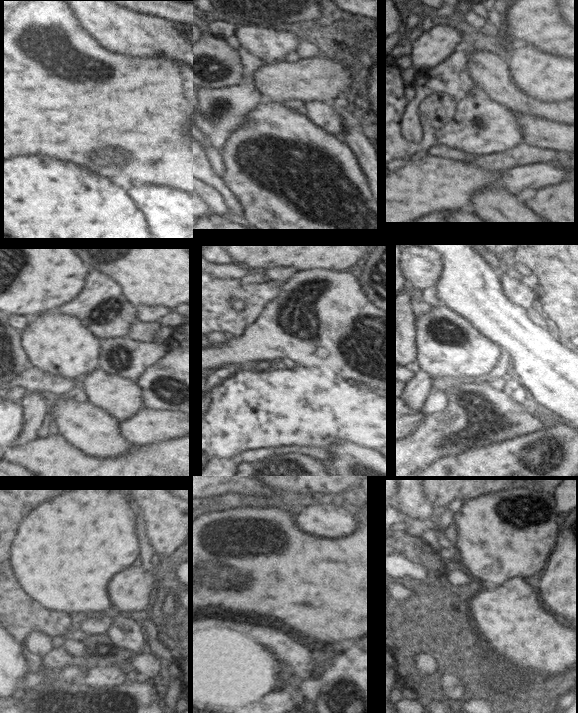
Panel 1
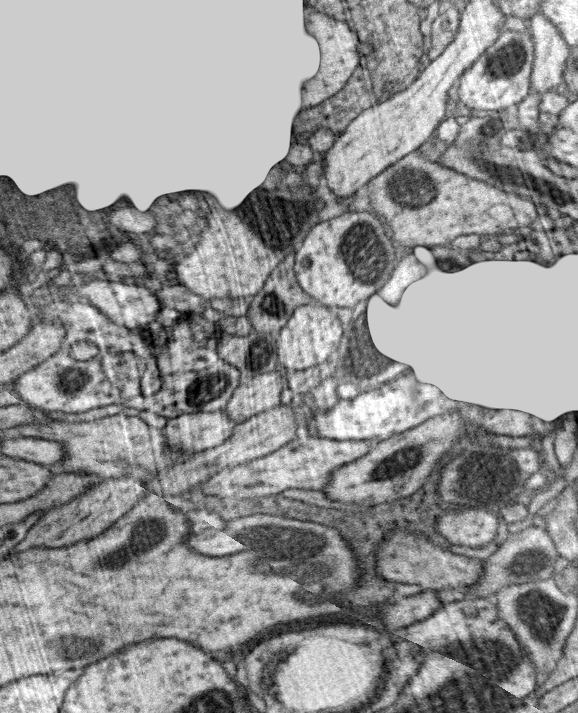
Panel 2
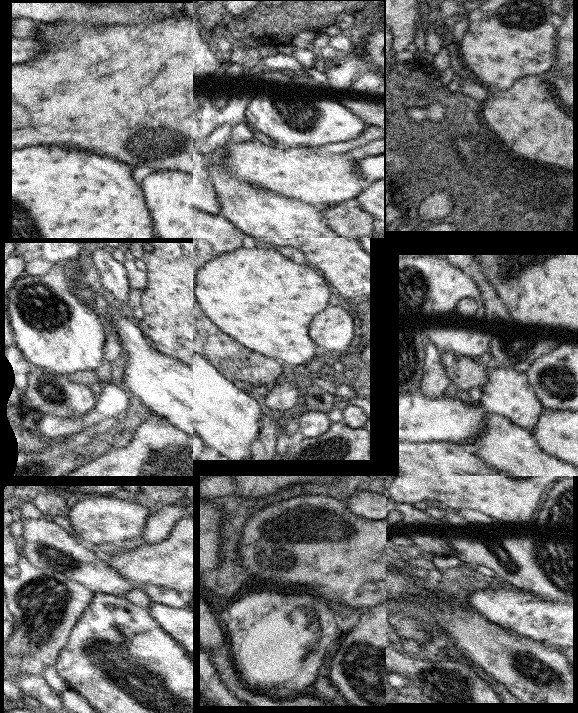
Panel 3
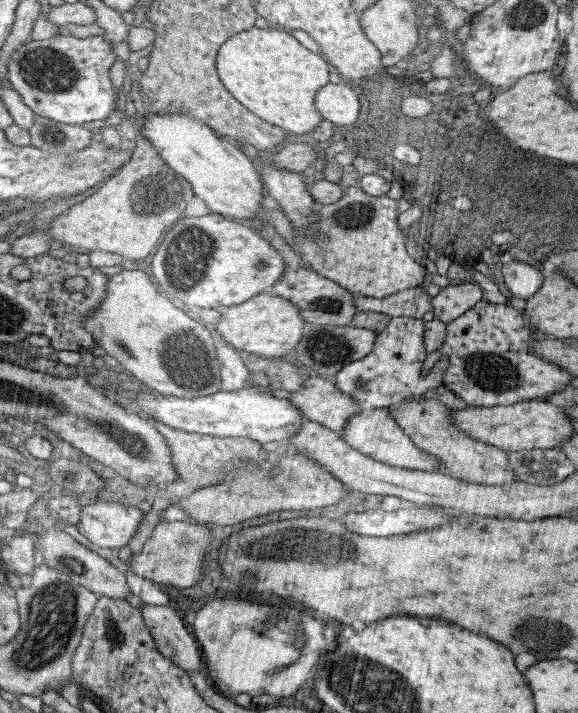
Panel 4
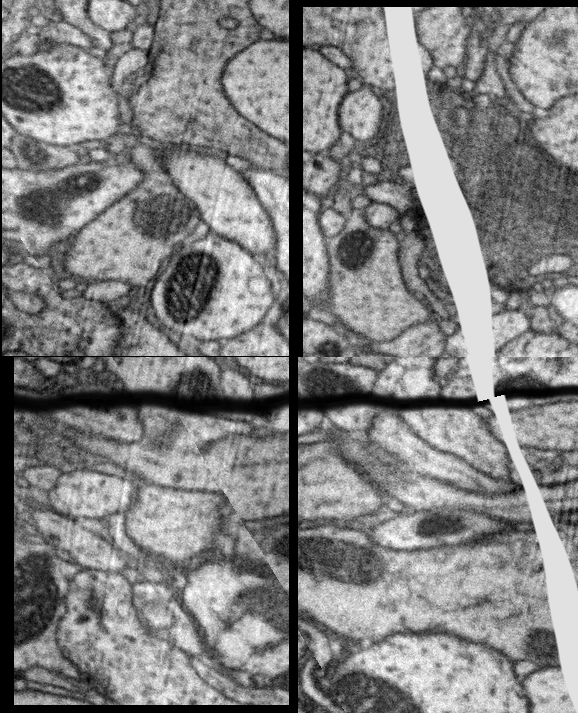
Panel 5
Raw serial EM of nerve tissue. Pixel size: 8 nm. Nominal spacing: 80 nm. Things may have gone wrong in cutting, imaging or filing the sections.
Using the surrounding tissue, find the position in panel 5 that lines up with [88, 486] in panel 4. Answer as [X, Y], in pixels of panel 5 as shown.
[61, 455]

